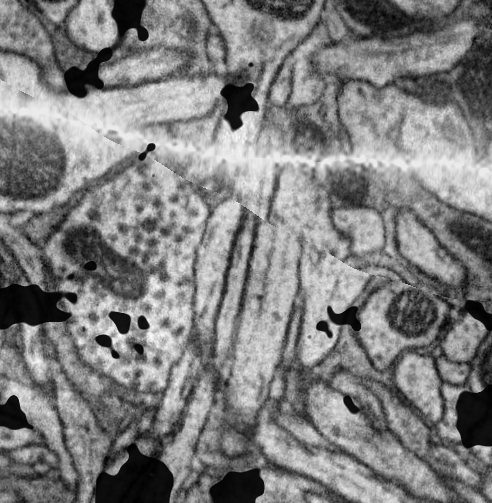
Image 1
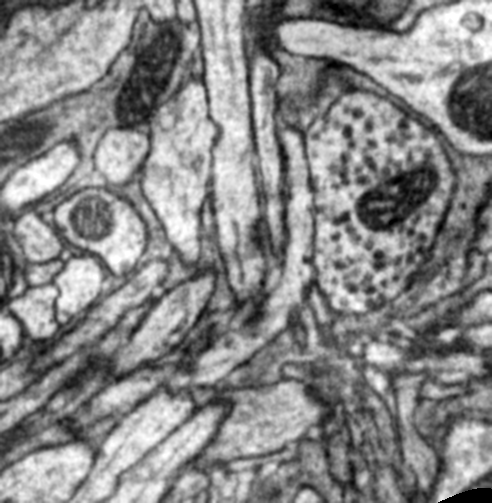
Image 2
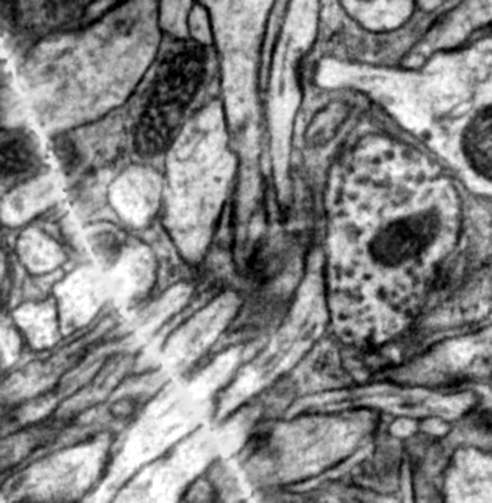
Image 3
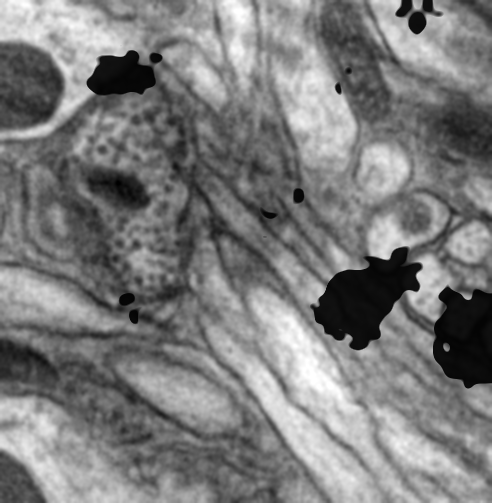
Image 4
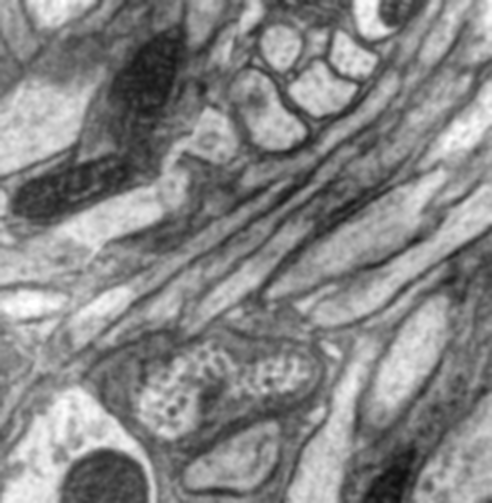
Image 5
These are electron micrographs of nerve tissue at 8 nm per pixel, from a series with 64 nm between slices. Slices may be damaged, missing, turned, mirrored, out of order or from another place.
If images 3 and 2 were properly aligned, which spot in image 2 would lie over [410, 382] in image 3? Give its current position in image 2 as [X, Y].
[398, 344]

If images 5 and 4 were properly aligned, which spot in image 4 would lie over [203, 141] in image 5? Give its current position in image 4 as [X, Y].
[374, 170]

